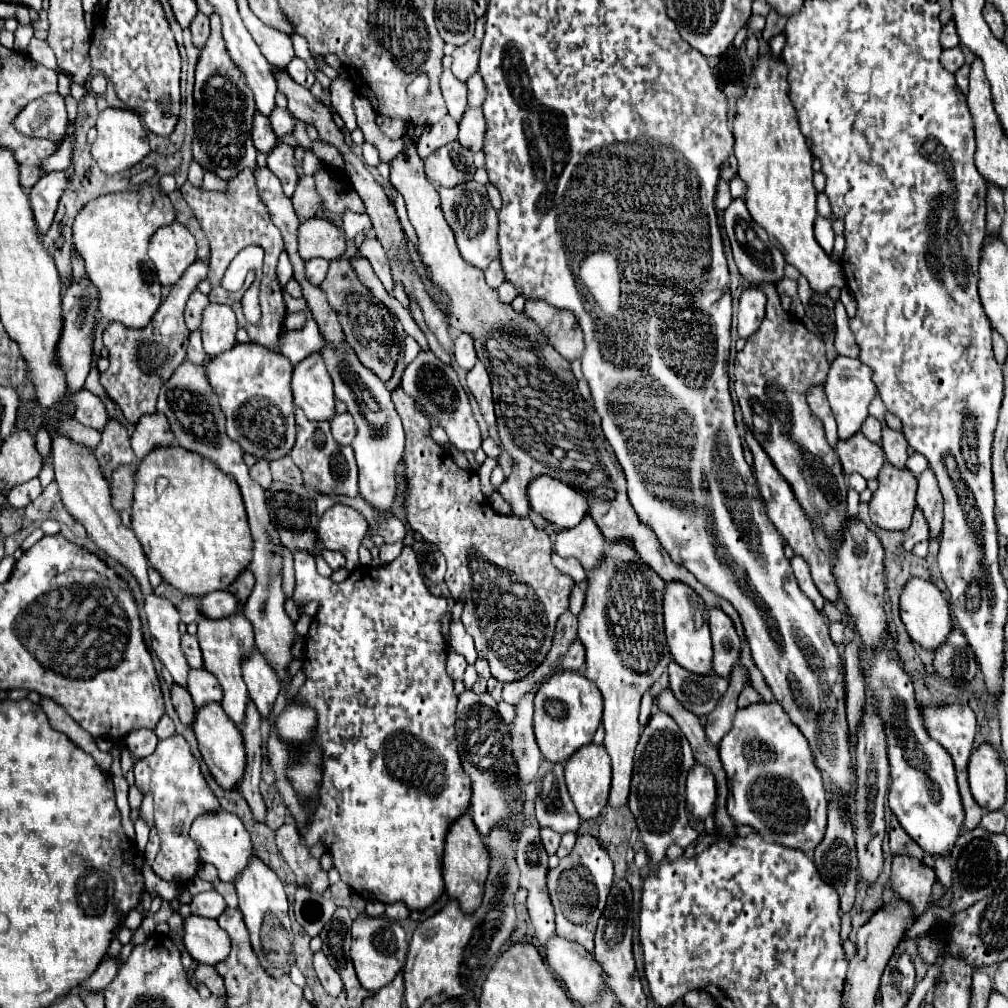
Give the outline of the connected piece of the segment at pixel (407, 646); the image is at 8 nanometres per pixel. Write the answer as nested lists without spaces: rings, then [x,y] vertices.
[[[409,545],[403,547],[401,555],[387,563],[387,565],[379,565],[379,567],[371,567],[371,565],[361,565],[357,567],[343,583],[335,583],[331,581],[331,577],[323,577],[319,575],[317,567],[315,567],[315,557],[309,551],[295,551],[293,553],[295,559],[295,591],[293,591],[293,601],[297,605],[307,605],[311,601],[317,603],[317,615],[311,619],[309,625],[309,633],[307,633],[307,643],[305,643],[305,659],[303,659],[303,669],[305,669],[305,683],[297,693],[297,703],[307,705],[311,709],[315,709],[317,713],[317,727],[315,727],[315,745],[321,749],[321,785],[315,797],[315,803],[303,803],[291,781],[287,779],[287,769],[291,765],[291,759],[295,755],[293,747],[287,745],[285,741],[281,741],[275,723],[271,723],[269,729],[269,739],[267,739],[267,757],[269,763],[275,771],[275,789],[281,795],[281,801],[285,803],[287,811],[291,813],[297,831],[301,833],[303,841],[307,843],[307,847],[313,847],[317,843],[325,845],[327,853],[333,859],[333,867],[339,871],[341,879],[359,895],[363,895],[369,901],[383,901],[383,903],[393,903],[393,901],[403,901],[407,903],[407,907],[411,911],[415,909],[425,909],[429,907],[441,893],[443,893],[443,877],[441,877],[441,857],[443,857],[443,843],[445,843],[445,835],[449,831],[449,825],[461,817],[469,803],[471,803],[471,785],[469,785],[469,777],[465,775],[461,761],[459,761],[459,753],[457,753],[457,743],[455,743],[455,707],[457,707],[457,695],[453,693],[453,681],[449,679],[447,671],[445,671],[445,661],[447,661],[447,645],[443,641],[443,635],[439,631],[439,617],[443,615],[443,611],[447,609],[447,601],[445,597],[435,597],[429,593],[423,575],[419,571],[419,563],[417,557],[413,553],[413,549]]]

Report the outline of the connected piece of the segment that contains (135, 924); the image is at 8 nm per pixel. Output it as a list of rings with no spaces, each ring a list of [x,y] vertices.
[[[133,909],[122,918],[122,924],[123,926],[131,929],[131,931],[135,932],[136,929],[140,926],[143,918],[143,912],[138,912],[138,910]]]

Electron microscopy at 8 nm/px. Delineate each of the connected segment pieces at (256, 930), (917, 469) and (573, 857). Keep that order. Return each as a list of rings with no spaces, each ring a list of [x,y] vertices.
[[[253,853],[247,867],[235,877],[235,889],[239,897],[239,909],[251,933],[251,945],[259,955],[261,965],[273,977],[289,973],[289,967],[293,965],[293,931],[287,915],[287,895],[277,873],[265,865],[257,853]]]
[[[911,455],[909,461],[907,461],[907,469],[909,469],[915,477],[917,477],[919,473],[923,473],[927,467],[929,467],[929,463],[927,463],[927,459],[923,459],[923,455]]]
[[[577,835],[573,851],[567,857],[563,857],[555,869],[547,871],[549,897],[555,907],[557,935],[561,939],[579,943],[587,951],[593,951],[597,919],[605,907],[611,883],[613,883],[613,863],[603,845],[599,843],[599,839],[593,835]]]

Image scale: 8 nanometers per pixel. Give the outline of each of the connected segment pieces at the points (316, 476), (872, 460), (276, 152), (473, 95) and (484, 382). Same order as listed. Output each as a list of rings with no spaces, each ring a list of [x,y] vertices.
[[[299,407],[295,409],[295,423],[297,423],[297,439],[295,439],[295,447],[291,449],[291,459],[295,461],[295,465],[301,469],[303,479],[305,479],[305,487],[309,491],[315,493],[327,493],[327,495],[349,495],[349,497],[357,497],[359,495],[359,477],[357,477],[357,463],[353,457],[353,449],[351,447],[341,447],[339,443],[335,443],[333,435],[331,435],[331,427],[329,421],[311,421],[303,415],[303,411],[299,411]]]
[[[861,431],[855,433],[851,439],[841,441],[837,445],[837,455],[847,475],[859,473],[865,479],[877,479],[885,463],[883,449],[877,443],[869,441]]]
[[[277,143],[271,153],[267,153],[267,169],[279,177],[283,191],[291,197],[295,191],[295,183],[299,173],[293,167],[293,149],[285,143]]]
[[[473,73],[465,83],[469,87],[469,107],[481,107],[485,101],[485,93],[487,93],[481,75]]]
[[[481,361],[467,373],[467,389],[477,399],[481,407],[481,415],[489,427],[495,425],[495,411],[493,411],[493,393],[491,393],[491,379],[489,371]]]

